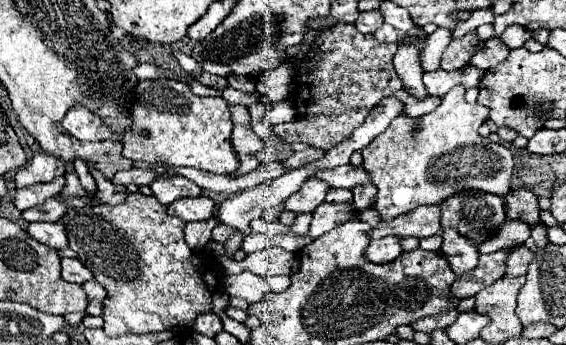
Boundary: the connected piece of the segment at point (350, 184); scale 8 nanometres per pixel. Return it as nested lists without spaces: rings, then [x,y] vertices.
[[[353,164],[333,168],[333,170],[323,170],[317,172],[315,176],[327,180],[333,188],[355,188],[359,184],[371,182],[371,174],[363,166],[353,166]]]

